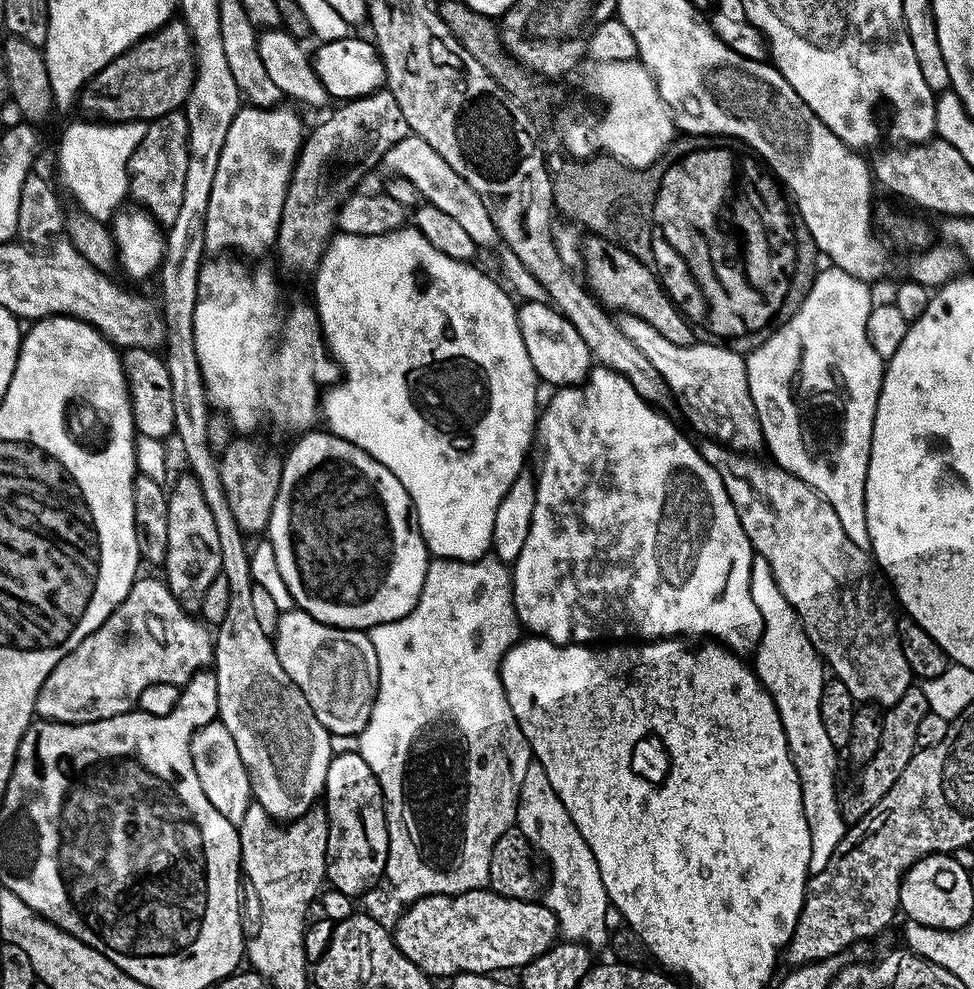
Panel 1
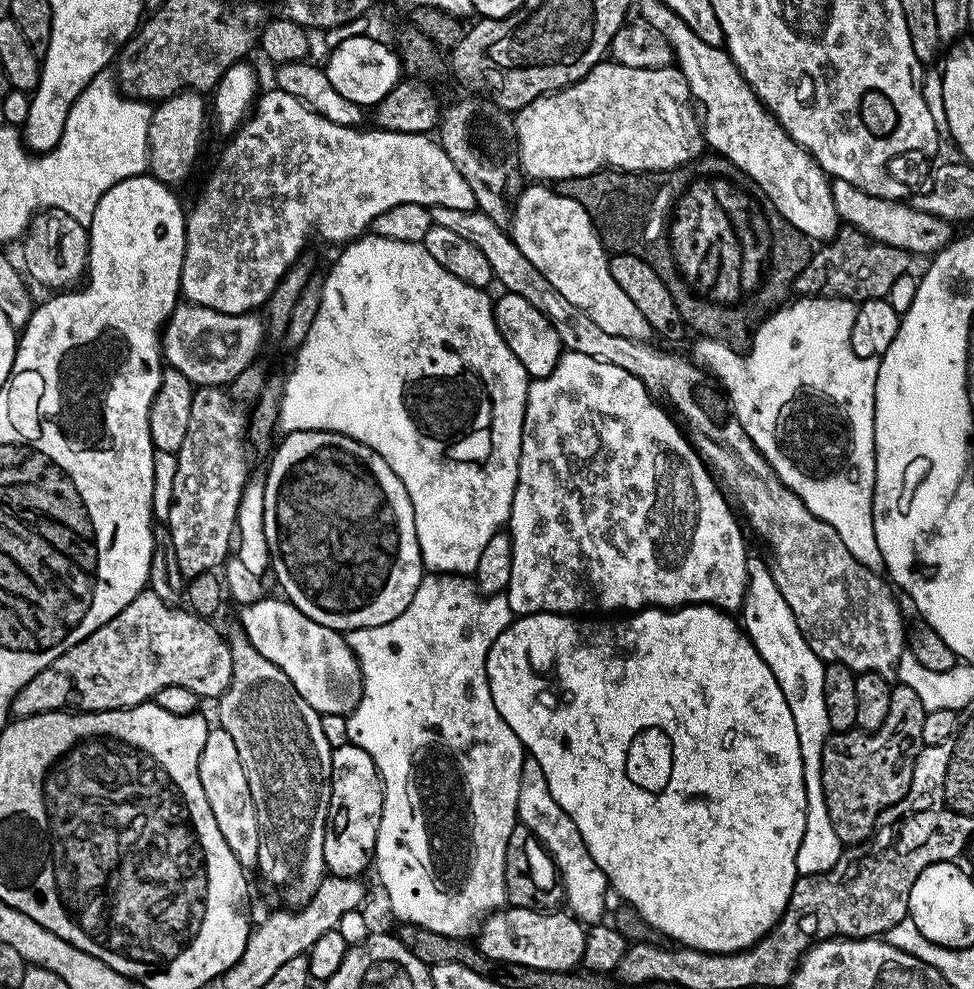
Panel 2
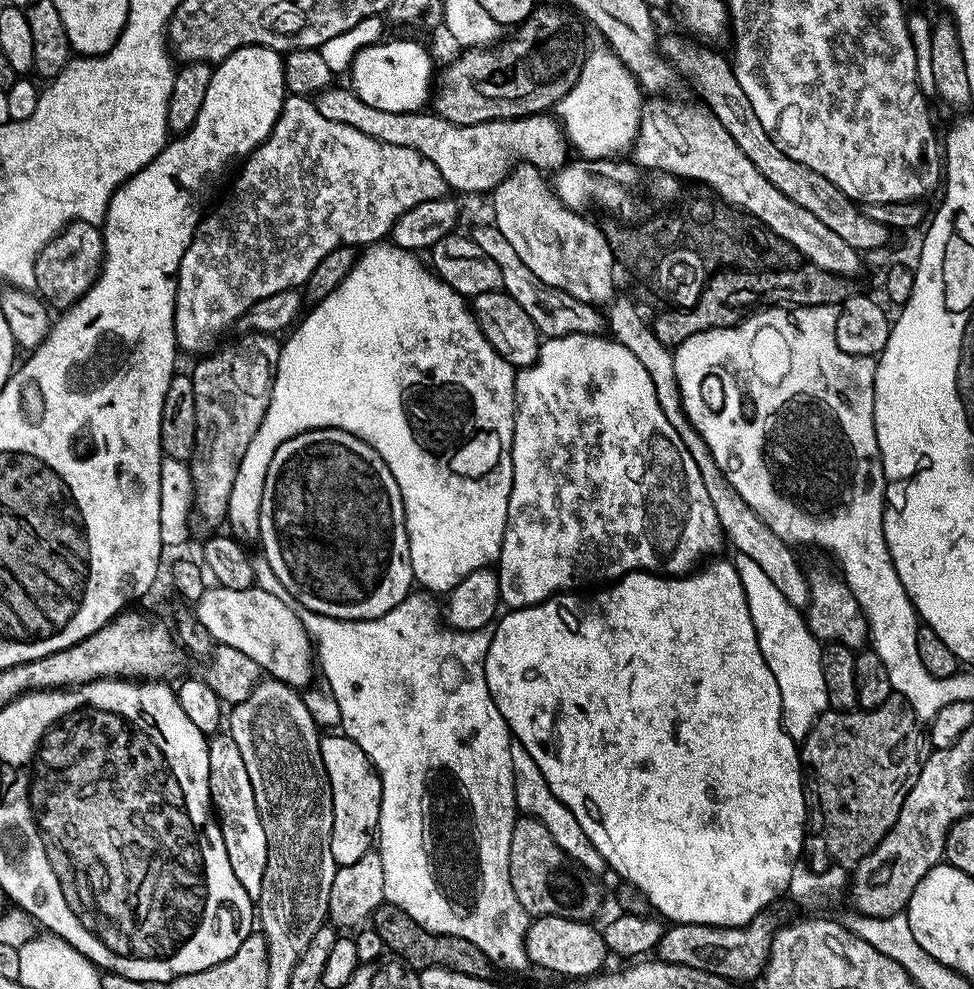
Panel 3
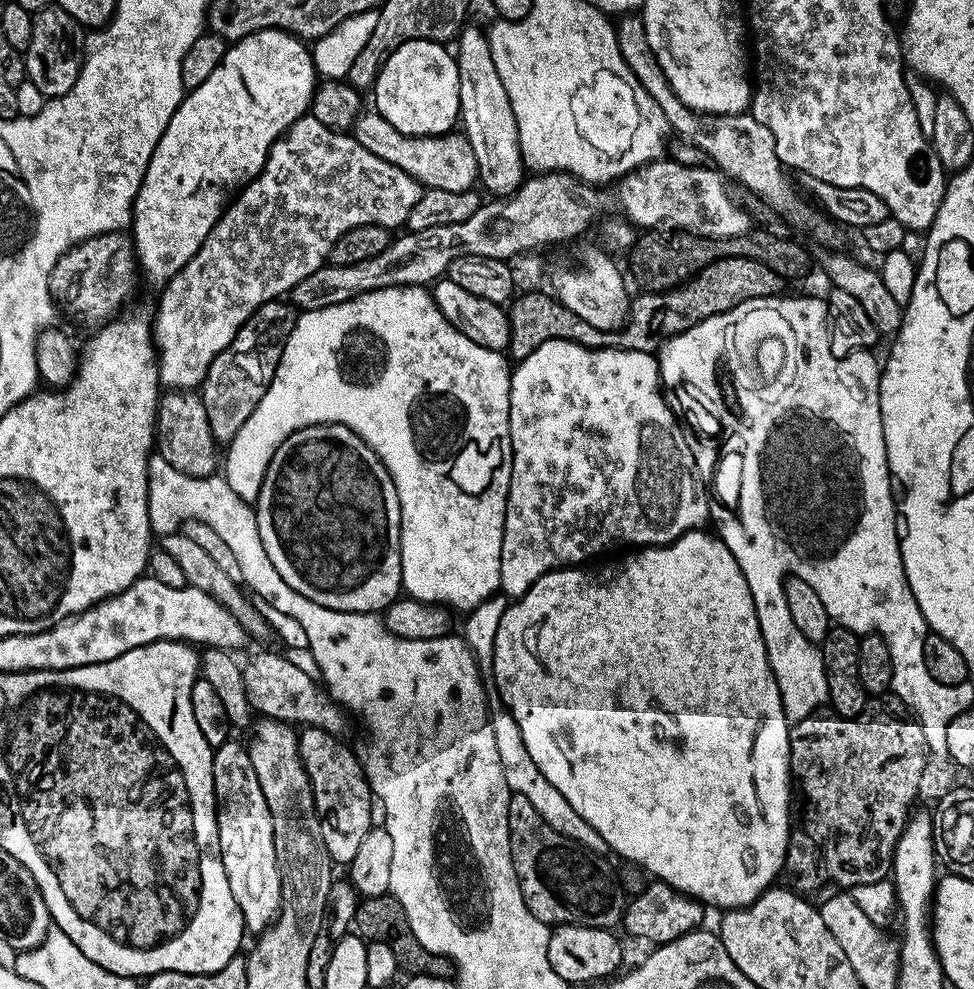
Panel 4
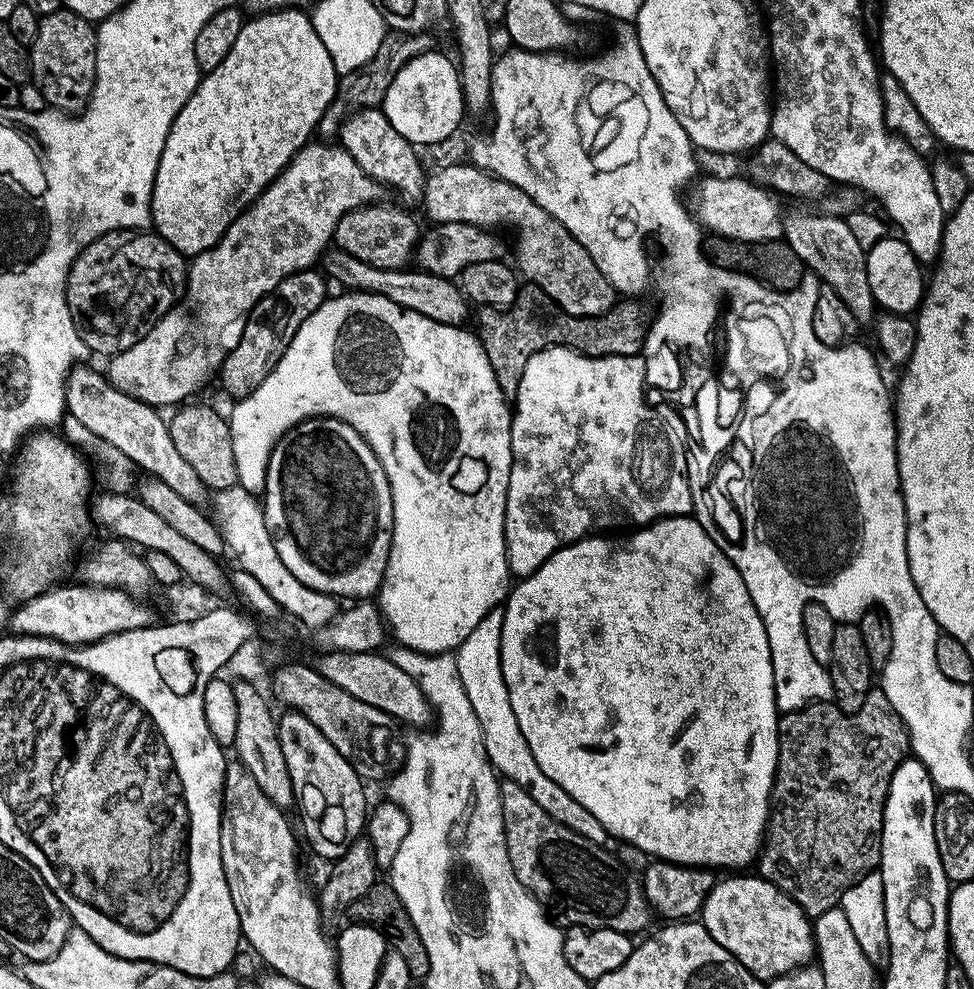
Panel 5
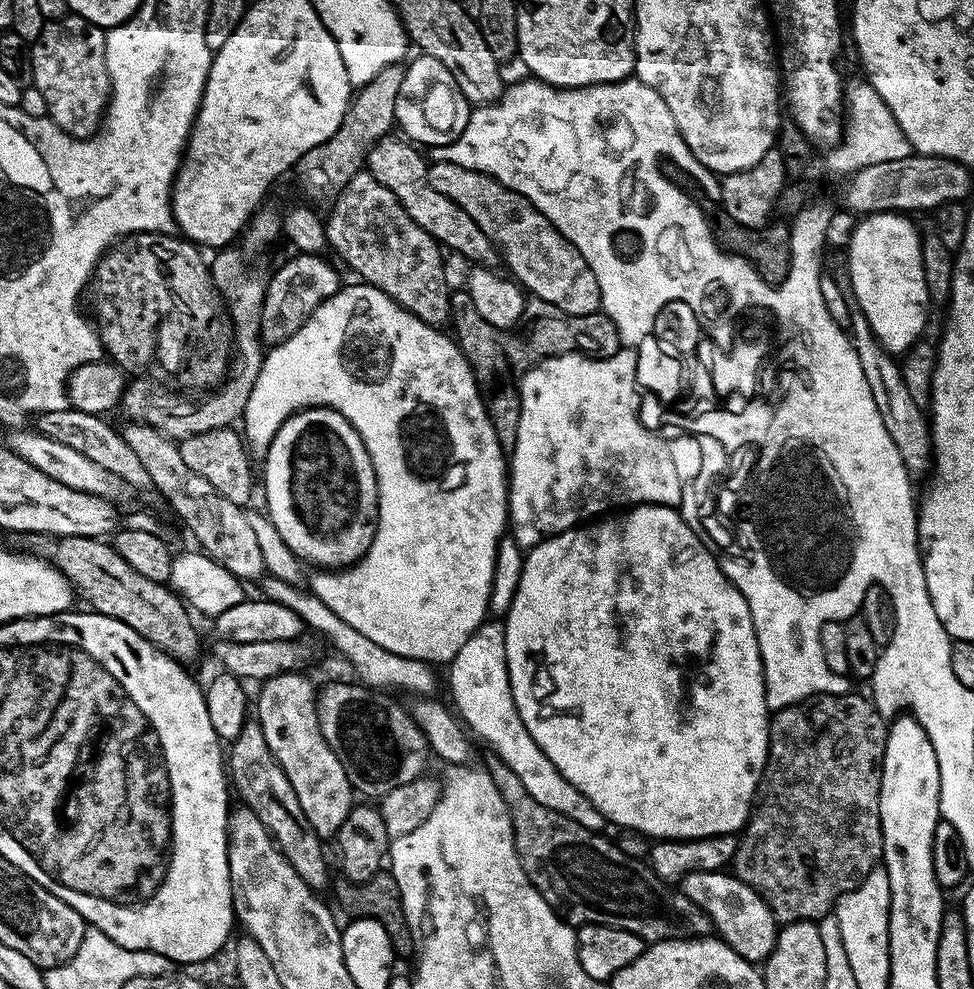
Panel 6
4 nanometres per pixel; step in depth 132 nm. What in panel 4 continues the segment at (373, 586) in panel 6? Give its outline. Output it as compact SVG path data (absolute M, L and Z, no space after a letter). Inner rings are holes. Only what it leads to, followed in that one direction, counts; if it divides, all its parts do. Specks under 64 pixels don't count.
M419 284L394 286L350 298L350 302L338 302L338 306L326 306L326 310L300 312L290 338L284 343L280 359L275 361L276 376L269 379L268 389L262 394L262 402L254 406L254 414L242 422L242 430L226 445L228 457L222 460L222 475L228 481L230 490L238 498L254 502L262 490L264 475L268 464L274 458L278 446L286 442L290 434L311 424L341 424L351 432L356 432L374 450L374 454L384 464L384 469L396 487L400 503L400 557L402 558L402 588L411 599L421 600L423 604L442 604L449 609L464 608L471 610L484 600L497 595L500 586L500 559L502 558L502 538L504 537L504 519L506 502L510 490L512 473L512 443L510 442L510 382L512 373L504 352L491 352L478 342L470 342L438 310L431 291Z

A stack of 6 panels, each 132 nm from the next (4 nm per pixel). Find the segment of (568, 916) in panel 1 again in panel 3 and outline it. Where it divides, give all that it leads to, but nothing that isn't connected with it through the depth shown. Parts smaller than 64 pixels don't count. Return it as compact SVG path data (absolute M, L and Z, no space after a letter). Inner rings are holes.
M515 742L510 746L510 758L514 766L514 794L517 809L523 815L532 816L538 822L542 822L542 826L546 826L546 830L550 830L554 842L558 842L558 846L565 852L569 860L586 869L587 872L603 873L606 865L602 854L598 854L598 850L594 850L594 842L590 842L590 838L586 838L582 826L578 826L578 818L574 818L574 814L570 814L568 807L550 790L542 770L538 770L538 762L534 762L534 758L530 758L526 749Z

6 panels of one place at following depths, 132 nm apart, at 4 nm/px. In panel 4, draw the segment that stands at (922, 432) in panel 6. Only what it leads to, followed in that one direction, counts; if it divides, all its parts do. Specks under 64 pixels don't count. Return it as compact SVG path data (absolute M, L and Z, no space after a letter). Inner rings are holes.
M621 15L616 24L616 37L618 46L622 50L622 58L626 58L626 64L630 66L630 70L634 70L636 81L654 98L654 102L658 102L662 114L666 114L669 129L673 133L677 132L681 141L691 144L707 159L709 156L713 160L709 161L721 173L749 188L762 203L769 204L778 215L785 216L794 227L809 228L813 238L818 243L825 244L823 246L825 249L836 250L841 247L841 229L833 221L821 215L811 203L803 204L796 197L797 189L794 186L792 189L788 182L789 173L776 153L774 134L770 134L766 126L759 124L751 114L705 116L699 112L693 112L688 105L681 102L666 82L666 74L662 74L662 66L658 66L658 58L654 58L650 50L650 42L646 42L644 22L639 15Z

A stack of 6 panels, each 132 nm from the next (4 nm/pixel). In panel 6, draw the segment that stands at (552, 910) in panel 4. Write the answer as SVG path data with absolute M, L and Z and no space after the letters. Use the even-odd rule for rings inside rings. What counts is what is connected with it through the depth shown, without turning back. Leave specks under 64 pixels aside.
M488 754L488 757L482 761L483 767L490 774L490 778L494 778L494 786L498 786L498 794L502 794L502 802L506 802L508 813L512 819L512 829L514 830L514 842L516 843L516 853L522 862L522 870L527 874L528 881L532 883L538 890L538 894L542 894L542 898L547 904L556 911L557 916L563 918L567 923L573 926L581 924L601 924L602 926L614 926L622 930L630 930L630 934L634 934L639 940L645 942L655 942L658 940L695 940L704 938L709 935L710 921L706 913L695 904L690 898L684 896L683 891L676 890L671 892L669 885L658 878L658 874L654 874L654 870L649 868L644 860L635 860L622 854L622 850L611 839L608 840L604 834L600 832L591 832L586 830L586 826L578 826L578 822L574 822L570 818L566 818L566 814L558 814L558 810L550 810L550 806L542 806L542 802L534 802L534 798L530 798L530 794L526 790L526 786L522 786L522 782L518 782L518 774L514 774L514 770L510 770L510 766L506 766L506 762L502 762L502 758L495 754Z

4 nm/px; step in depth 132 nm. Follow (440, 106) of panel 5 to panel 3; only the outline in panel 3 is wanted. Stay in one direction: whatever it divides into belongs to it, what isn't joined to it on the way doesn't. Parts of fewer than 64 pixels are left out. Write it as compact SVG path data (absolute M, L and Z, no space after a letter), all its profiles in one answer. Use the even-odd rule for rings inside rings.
M387 40L358 50L350 69L350 87L366 106L375 106L377 110L419 112L427 100L429 103L434 88L432 56L412 40Z

